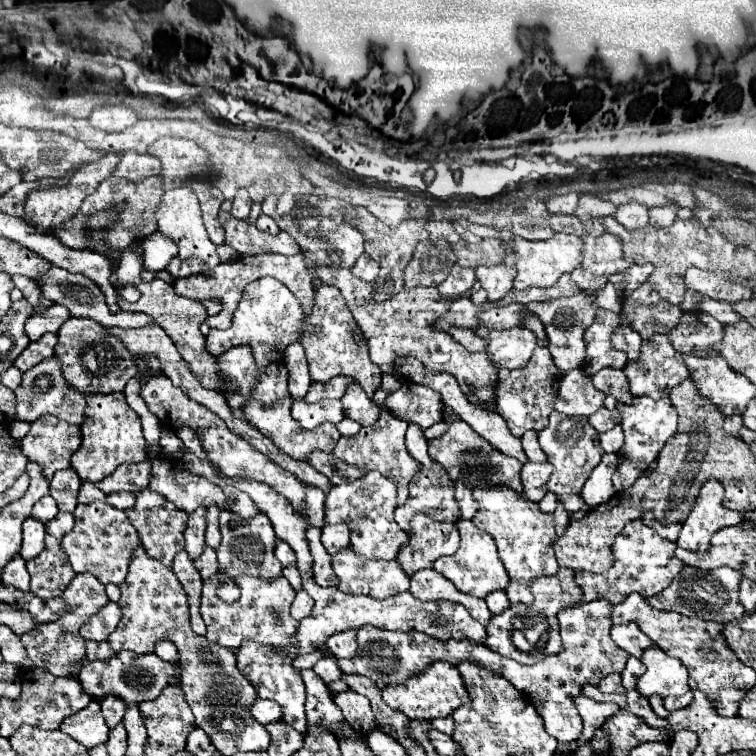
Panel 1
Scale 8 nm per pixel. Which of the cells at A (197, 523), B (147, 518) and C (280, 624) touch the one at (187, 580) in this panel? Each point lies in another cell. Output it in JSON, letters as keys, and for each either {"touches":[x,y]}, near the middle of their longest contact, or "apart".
{"A":{"touches":[188,554]},"B":{"touches":[174,556]},"C":{"touches":[199,609]}}

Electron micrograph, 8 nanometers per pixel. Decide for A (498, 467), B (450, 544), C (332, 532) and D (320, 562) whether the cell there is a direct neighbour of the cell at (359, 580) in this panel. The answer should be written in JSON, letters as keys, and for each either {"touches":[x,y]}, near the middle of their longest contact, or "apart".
{"A":"apart","B":{"touches":[403,567]},"C":{"touches":[340,549]},"D":{"touches":[333,571]}}

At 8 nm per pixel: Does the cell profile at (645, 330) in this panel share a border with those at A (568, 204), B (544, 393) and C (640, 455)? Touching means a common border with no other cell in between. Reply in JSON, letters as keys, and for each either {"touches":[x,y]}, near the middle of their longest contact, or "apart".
{"A":"apart","B":"apart","C":"apart"}

